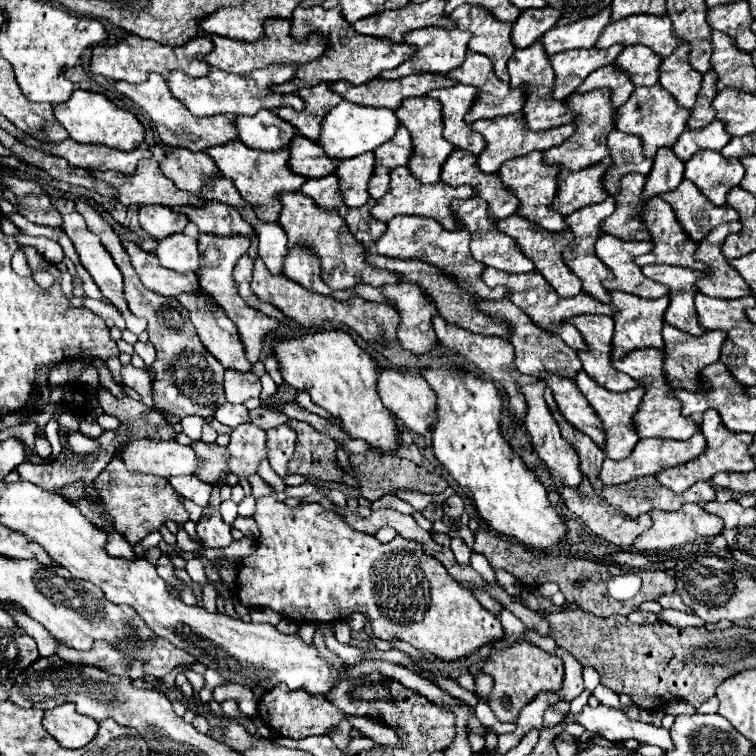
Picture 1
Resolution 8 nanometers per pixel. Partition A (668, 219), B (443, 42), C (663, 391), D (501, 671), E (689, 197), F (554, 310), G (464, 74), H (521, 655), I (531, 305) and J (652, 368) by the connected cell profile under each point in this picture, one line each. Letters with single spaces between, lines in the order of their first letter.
A
B
C J
D H
E
F I
G

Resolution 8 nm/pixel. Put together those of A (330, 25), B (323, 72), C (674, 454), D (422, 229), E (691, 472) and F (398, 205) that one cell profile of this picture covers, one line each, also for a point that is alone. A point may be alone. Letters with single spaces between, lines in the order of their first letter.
A B
C
D
E
F

